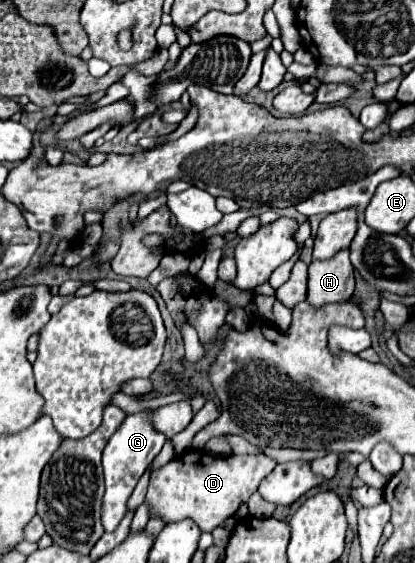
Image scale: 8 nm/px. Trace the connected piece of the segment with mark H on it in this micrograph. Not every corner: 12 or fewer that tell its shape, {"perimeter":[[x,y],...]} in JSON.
{"perimeter":[[349,251],[309,265],[307,301],[319,309],[355,291]]}

